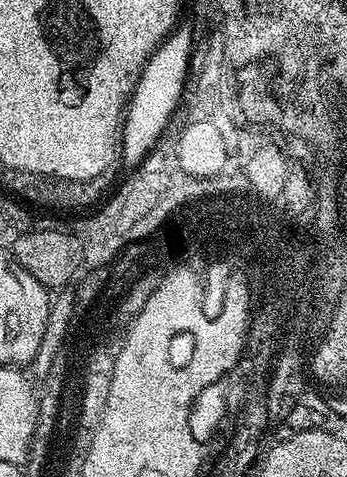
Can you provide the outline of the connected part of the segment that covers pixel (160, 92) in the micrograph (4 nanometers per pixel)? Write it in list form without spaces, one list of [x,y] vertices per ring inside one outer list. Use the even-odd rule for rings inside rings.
[[[186,22],[179,23],[174,31],[159,44],[156,51],[150,53],[150,60],[144,66],[138,84],[130,96],[122,125],[120,164],[123,164],[126,170],[138,168],[140,162],[144,162],[144,158],[153,153],[157,140],[170,125],[170,120],[181,100],[187,72],[190,71],[192,63],[190,56],[192,36],[191,25]]]

